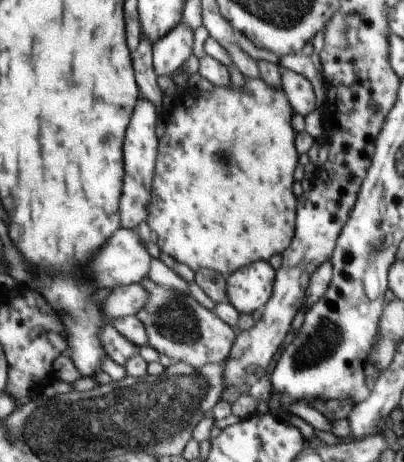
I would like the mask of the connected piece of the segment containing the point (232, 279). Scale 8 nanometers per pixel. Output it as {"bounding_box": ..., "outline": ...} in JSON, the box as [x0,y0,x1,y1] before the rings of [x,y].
{"bounding_box":[226,261,275,314],"outline":[[[257,261],[241,267],[239,270],[232,272],[231,275],[226,276],[226,300],[229,301],[238,314],[249,314],[253,310],[263,308],[272,296],[271,288],[275,286],[273,280],[273,268],[267,262]]]}

